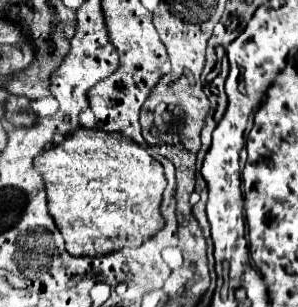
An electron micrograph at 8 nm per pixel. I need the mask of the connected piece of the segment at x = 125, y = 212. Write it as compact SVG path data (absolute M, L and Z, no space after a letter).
M79 128L61 144L43 150L35 158L33 166L43 176L49 214L65 238L67 252L73 256L101 256L125 246L137 248L163 228L163 216L159 212L161 194L167 184L163 166L123 134L105 134L103 130L95 128Z

